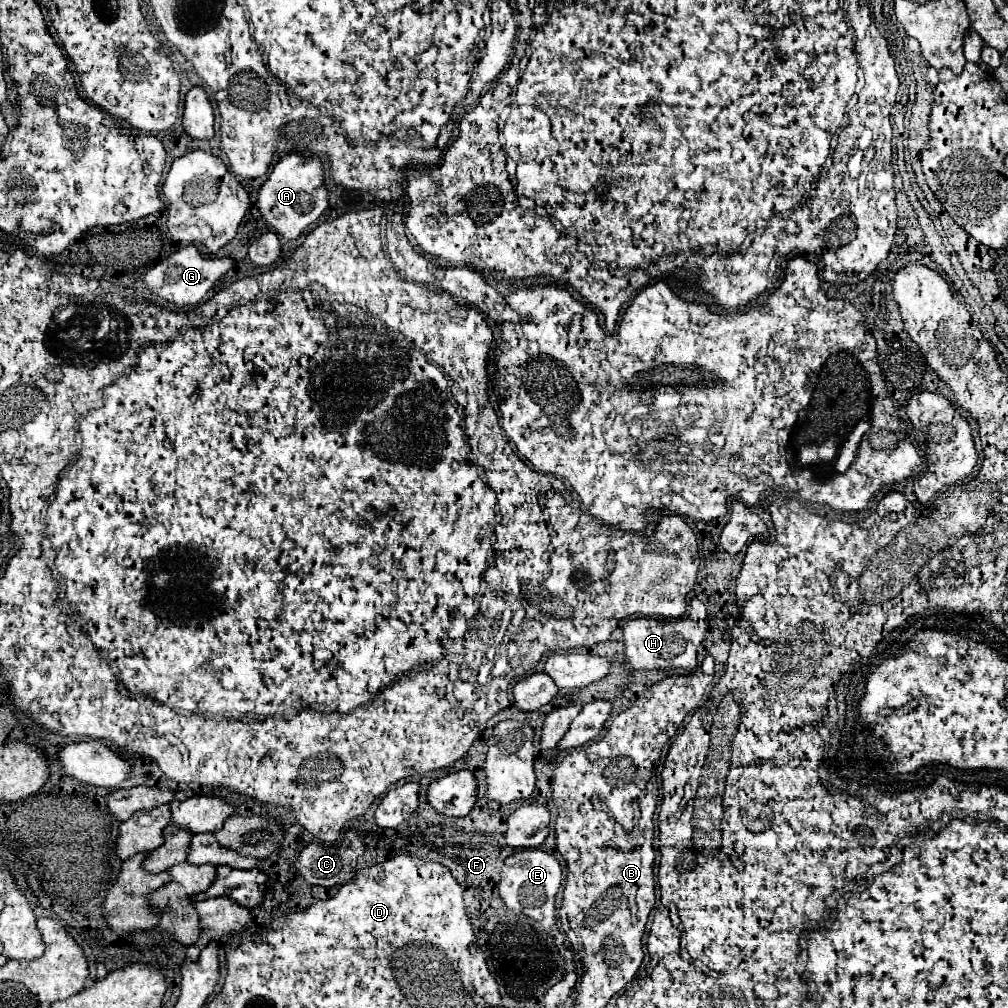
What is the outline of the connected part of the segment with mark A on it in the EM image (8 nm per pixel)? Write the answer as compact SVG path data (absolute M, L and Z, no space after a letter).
M297 152L283 156L259 190L261 214L275 228L275 232L287 240L295 240L327 210L327 206L329 194L325 188L323 160L319 156L301 156Z

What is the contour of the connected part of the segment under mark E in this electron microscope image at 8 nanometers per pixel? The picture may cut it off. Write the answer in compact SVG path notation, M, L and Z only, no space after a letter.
M531 848L531 850L517 850L503 862L501 880L497 886L499 896L507 910L533 918L553 936L557 934L563 936L563 932L557 926L557 916L555 916L555 896L561 888L561 880L563 880L563 870L561 870L559 860L545 850Z

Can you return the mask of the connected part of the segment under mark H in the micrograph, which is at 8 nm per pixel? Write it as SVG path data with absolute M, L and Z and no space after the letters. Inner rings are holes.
M693 598L689 602L689 610L679 620L661 620L661 618L635 618L627 620L623 626L625 636L625 652L627 660L633 668L685 668L693 670L697 666L697 648L707 634L707 616L705 605ZM693 604L695 604L695 618L693 618ZM677 654L677 660L675 660Z

